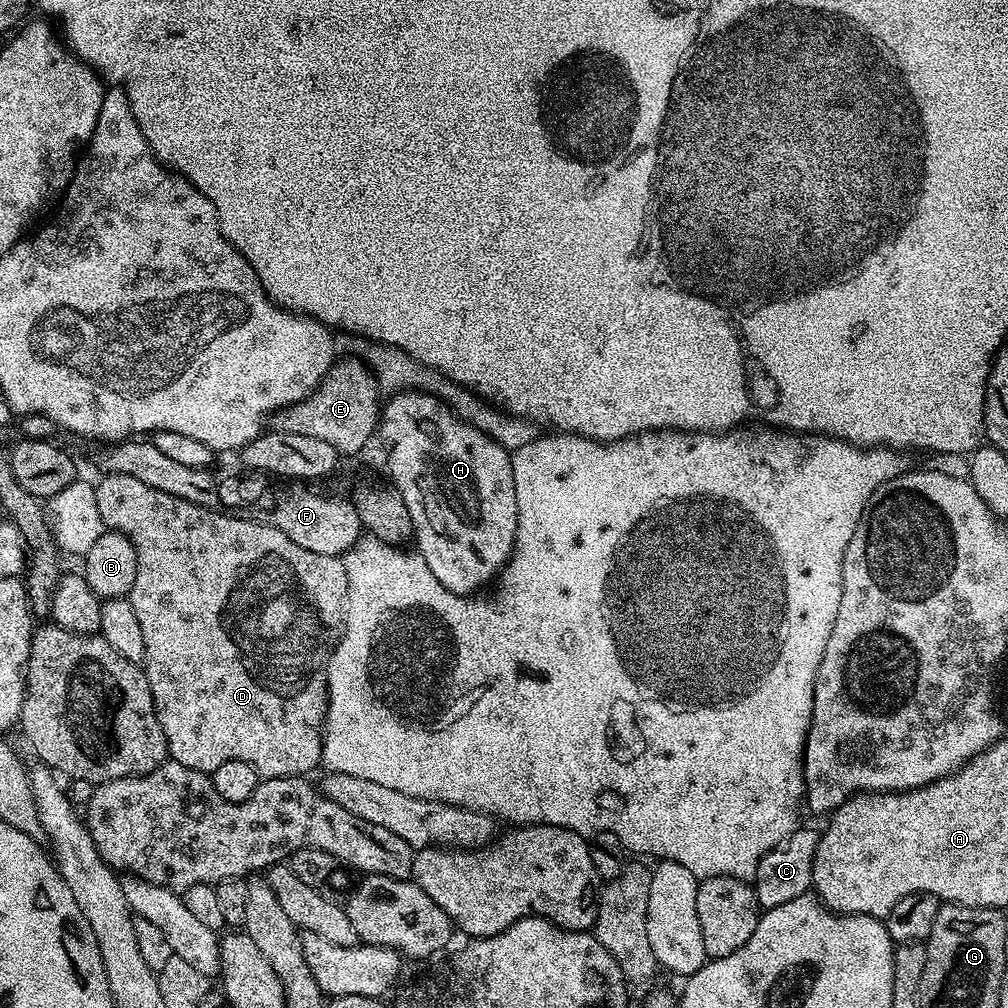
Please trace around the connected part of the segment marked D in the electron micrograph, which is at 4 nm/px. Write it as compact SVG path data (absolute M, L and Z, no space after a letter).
M114 472L99 478L101 480L95 481L94 487L98 514L104 527L130 538L138 558L138 574L134 574L130 599L134 614L138 614L138 626L142 626L142 642L146 642L142 667L150 682L150 694L154 698L162 734L166 734L169 757L182 766L190 766L190 770L205 774L218 770L222 762L250 762L257 774L266 780L287 776L307 777L308 772L316 767L319 769L324 745L324 713L328 710L328 660L336 648L336 641L340 639L344 601L348 598L343 559L314 554L314 550L305 550L303 546L298 546L298 542L290 542L290 538L286 538L286 534L274 526L250 522L219 510L204 508L201 504L174 498L174 494L164 494L162 490L154 490L154 486L146 486L146 482L138 482L138 478L130 478L130 474Z

